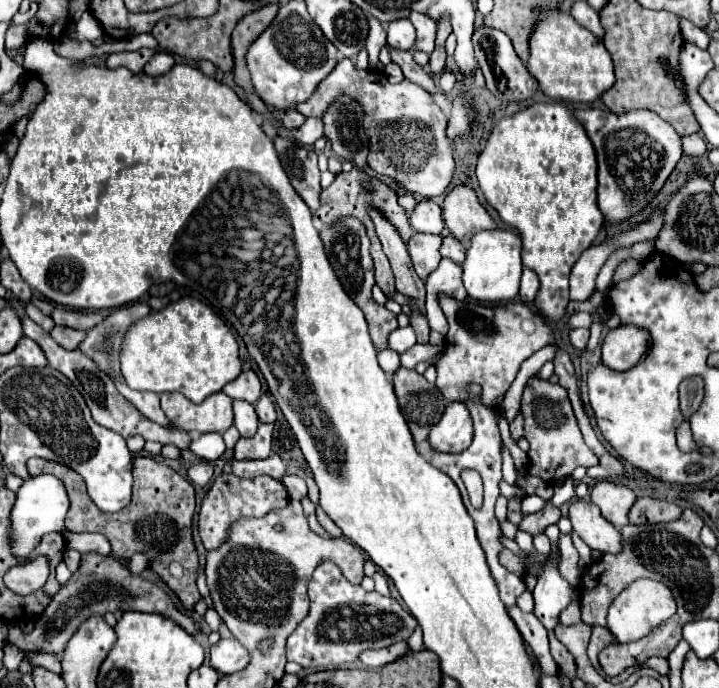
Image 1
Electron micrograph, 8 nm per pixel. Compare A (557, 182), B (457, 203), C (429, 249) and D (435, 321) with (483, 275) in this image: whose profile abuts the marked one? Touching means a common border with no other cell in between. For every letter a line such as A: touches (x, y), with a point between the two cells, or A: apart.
A: touches (521, 243)
B: touches (479, 232)
C: apart
D: touches (462, 282)

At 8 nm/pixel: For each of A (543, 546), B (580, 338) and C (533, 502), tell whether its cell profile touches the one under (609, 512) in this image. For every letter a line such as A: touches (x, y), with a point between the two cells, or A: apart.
A: apart
B: apart
C: apart

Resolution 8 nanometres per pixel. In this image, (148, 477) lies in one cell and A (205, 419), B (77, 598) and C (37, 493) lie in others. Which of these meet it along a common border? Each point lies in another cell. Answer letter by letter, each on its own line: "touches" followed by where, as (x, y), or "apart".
A: apart
B: touches (117, 558)
C: touches (65, 490)

